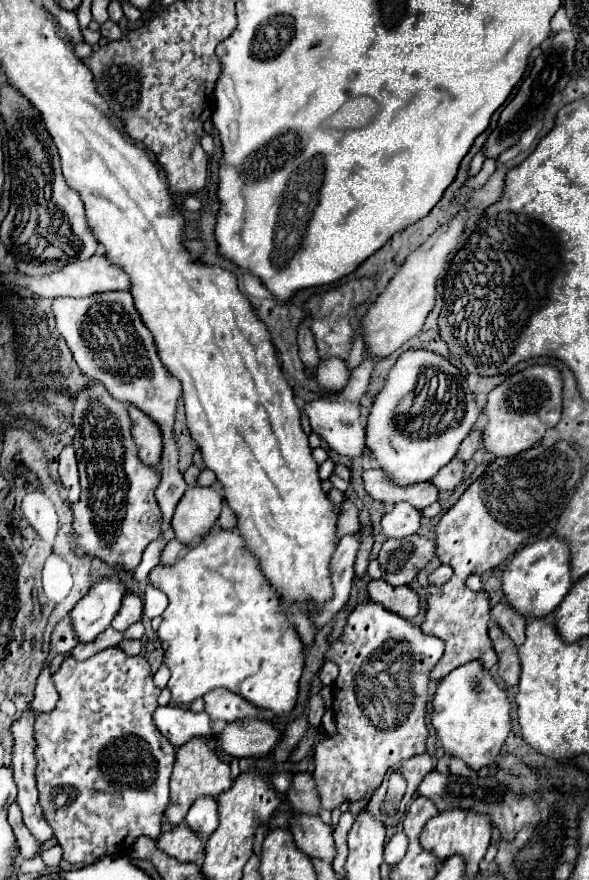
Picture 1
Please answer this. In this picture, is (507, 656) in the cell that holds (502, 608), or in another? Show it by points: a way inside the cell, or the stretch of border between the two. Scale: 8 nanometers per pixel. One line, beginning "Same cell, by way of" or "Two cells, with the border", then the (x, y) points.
Two cells, with the border (492, 624), (498, 625), (503, 630), (503, 633), (506, 633), (512, 639), (512, 642), (516, 645), (517, 649)

